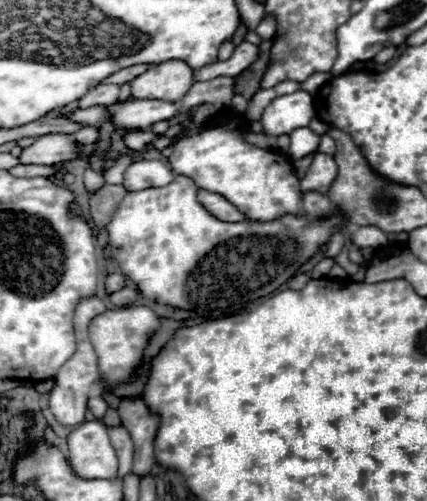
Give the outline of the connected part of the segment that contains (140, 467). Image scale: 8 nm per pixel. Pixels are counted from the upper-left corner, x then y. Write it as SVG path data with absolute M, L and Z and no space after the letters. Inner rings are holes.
M124 398L118 406L118 414L134 440L132 474L144 478L154 466L154 436L158 430L158 418L148 412L140 398Z

